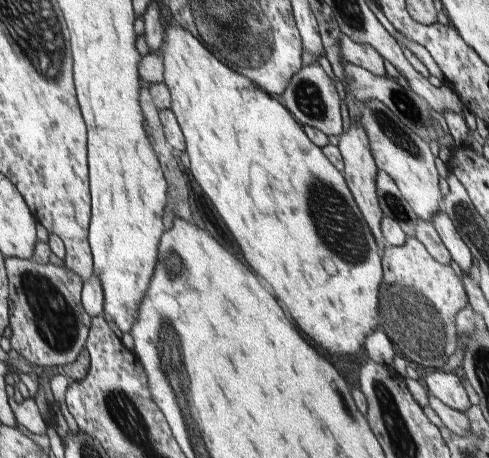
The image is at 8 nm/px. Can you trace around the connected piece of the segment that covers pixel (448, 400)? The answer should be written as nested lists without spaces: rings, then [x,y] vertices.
[[[443,370],[430,372],[426,380],[421,380],[429,393],[434,394],[446,406],[465,413],[470,407],[468,393],[463,384],[463,376],[458,373],[445,373]]]

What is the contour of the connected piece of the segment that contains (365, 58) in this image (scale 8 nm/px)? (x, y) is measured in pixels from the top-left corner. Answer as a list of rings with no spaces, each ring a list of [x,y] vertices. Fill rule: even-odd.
[[[342,33],[340,35],[340,48],[344,63],[361,66],[376,76],[387,75],[383,56],[380,56],[373,46],[355,43]]]

